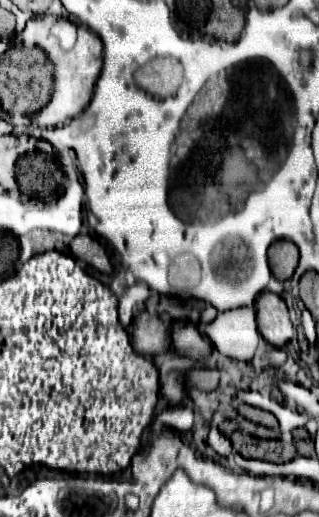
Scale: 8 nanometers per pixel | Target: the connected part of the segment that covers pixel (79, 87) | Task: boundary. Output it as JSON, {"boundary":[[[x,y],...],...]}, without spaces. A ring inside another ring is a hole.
{"boundary":[[[32,20],[30,24],[32,24],[32,32],[26,32],[24,38],[30,38],[32,44],[38,44],[40,48],[44,48],[44,52],[48,54],[48,58],[54,62],[54,68],[56,68],[54,94],[52,94],[50,102],[36,114],[34,120],[42,128],[64,126],[72,118],[80,116],[84,112],[84,108],[90,104],[90,100],[92,100],[92,90],[94,90],[94,84],[96,84],[98,74],[102,70],[102,42],[92,30],[88,30],[86,26],[78,26],[76,46],[72,50],[62,50],[58,40],[50,32],[40,30],[38,20]],[[80,48],[88,48],[88,50],[80,50]]]}

